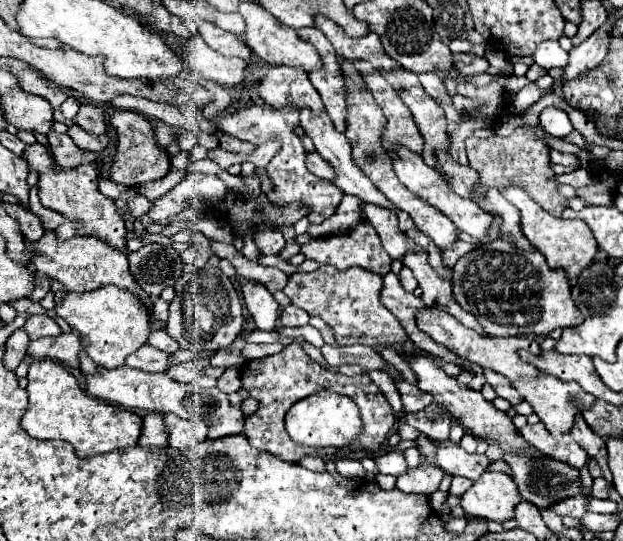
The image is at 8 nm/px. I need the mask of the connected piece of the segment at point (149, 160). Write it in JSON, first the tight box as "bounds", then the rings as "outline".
{"bounds":[109,110,171,188],"outline":[[[119,110],[111,116],[109,122],[111,122],[111,126],[115,128],[115,134],[117,134],[117,152],[113,156],[111,170],[109,170],[111,178],[115,182],[119,182],[127,188],[137,188],[139,184],[163,178],[171,170],[169,154],[167,154],[167,150],[157,146],[153,126],[143,114],[139,114],[139,112],[121,112]]]}

